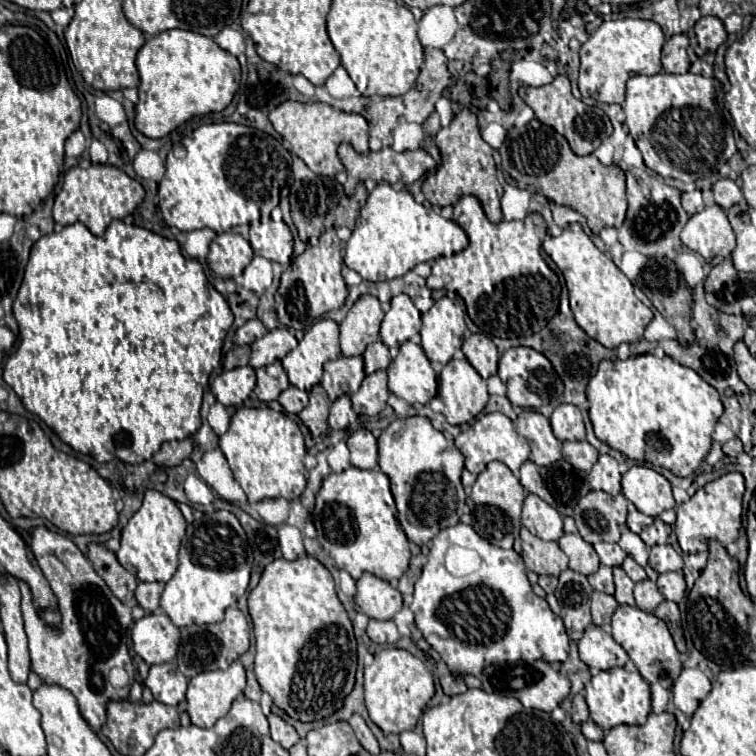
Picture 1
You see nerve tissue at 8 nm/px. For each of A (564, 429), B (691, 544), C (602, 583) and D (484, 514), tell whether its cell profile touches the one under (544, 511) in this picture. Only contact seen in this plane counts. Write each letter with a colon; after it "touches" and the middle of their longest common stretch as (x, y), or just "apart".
A: apart
B: apart
C: apart
D: touches (521, 509)

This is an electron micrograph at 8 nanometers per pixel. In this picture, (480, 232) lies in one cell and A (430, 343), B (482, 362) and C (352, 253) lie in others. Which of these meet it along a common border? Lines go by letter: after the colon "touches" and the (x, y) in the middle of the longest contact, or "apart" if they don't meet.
A: touches (464, 308)
B: touches (486, 334)
C: touches (463, 248)

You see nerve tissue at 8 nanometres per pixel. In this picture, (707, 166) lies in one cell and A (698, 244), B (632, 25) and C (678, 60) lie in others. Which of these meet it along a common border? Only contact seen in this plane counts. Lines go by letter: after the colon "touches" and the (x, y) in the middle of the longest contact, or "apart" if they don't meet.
A: apart
B: touches (633, 76)
C: touches (675, 73)

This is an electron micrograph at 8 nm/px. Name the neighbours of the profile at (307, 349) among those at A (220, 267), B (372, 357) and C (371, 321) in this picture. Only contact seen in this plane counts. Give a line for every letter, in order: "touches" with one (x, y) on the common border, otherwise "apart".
A: apart
B: apart
C: touches (339, 340)

